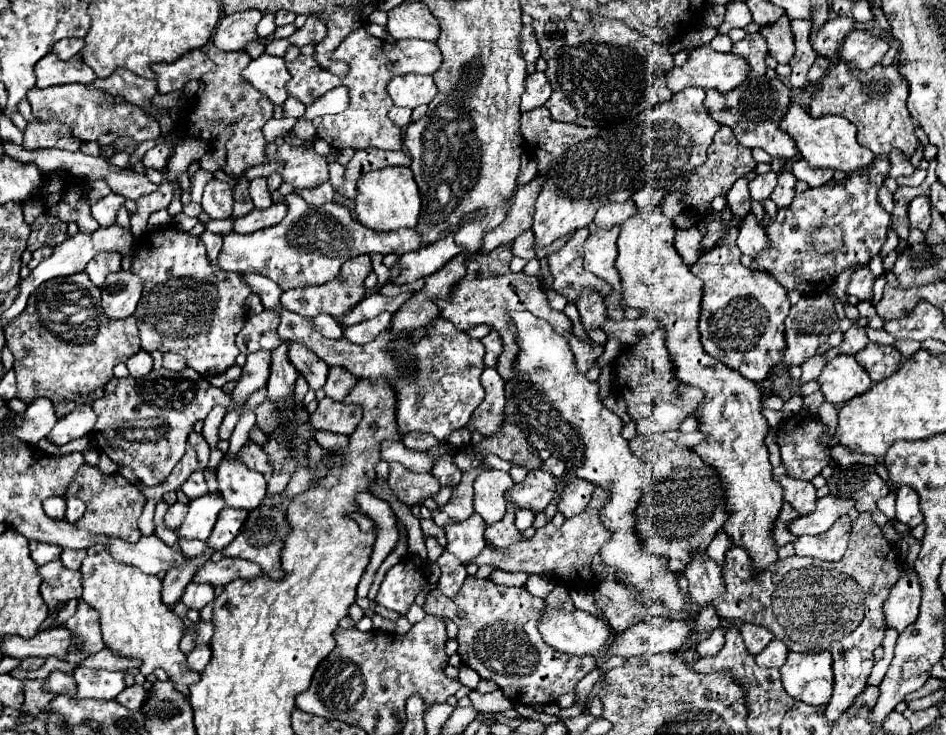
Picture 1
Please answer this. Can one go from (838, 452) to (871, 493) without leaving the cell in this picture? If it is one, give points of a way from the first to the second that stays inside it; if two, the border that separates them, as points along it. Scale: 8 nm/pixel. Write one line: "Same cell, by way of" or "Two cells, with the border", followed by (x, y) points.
Two cells, with the border (835, 464), (841, 464), (845, 466), (848, 464), (862, 463), (874, 467)

